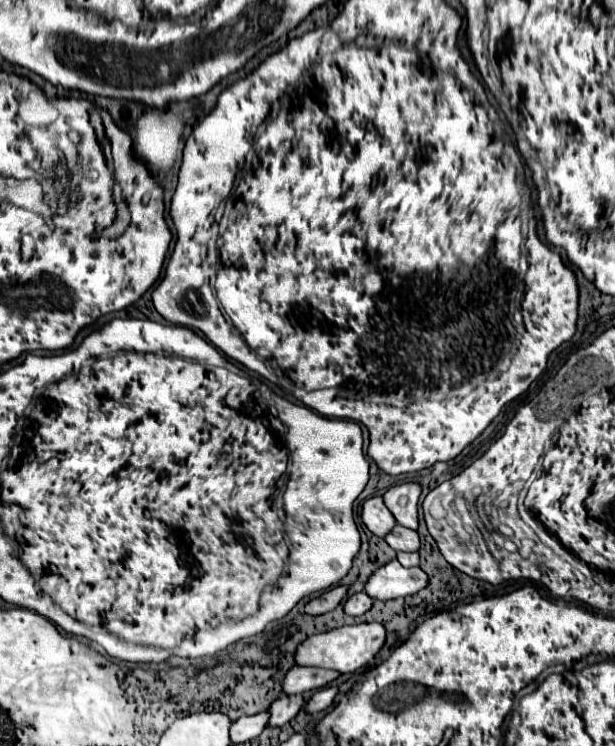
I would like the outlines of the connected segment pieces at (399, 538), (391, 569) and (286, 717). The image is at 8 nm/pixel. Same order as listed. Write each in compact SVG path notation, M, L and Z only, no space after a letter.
M396 525L388 535L386 535L386 543L396 549L396 551L418 551L420 549L420 537L414 529Z
M390 561L380 567L366 583L366 593L374 599L398 599L414 595L428 585L428 575L420 567L404 567L400 561Z
M282 695L270 705L270 727L282 727L290 723L304 707L302 695Z

